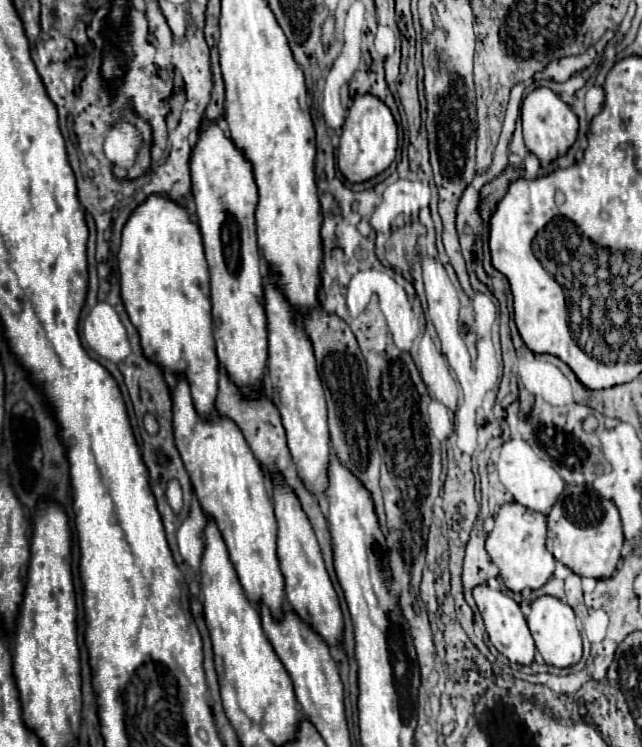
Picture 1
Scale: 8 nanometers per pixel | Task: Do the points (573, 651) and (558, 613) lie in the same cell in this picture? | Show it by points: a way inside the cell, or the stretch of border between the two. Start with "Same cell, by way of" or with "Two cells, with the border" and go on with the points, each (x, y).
Same cell, by way of (564, 640)

